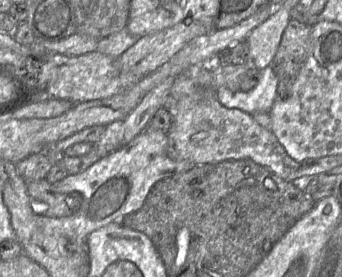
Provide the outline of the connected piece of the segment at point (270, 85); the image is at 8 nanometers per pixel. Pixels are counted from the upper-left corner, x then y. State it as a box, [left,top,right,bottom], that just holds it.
[214,19,312,114]

